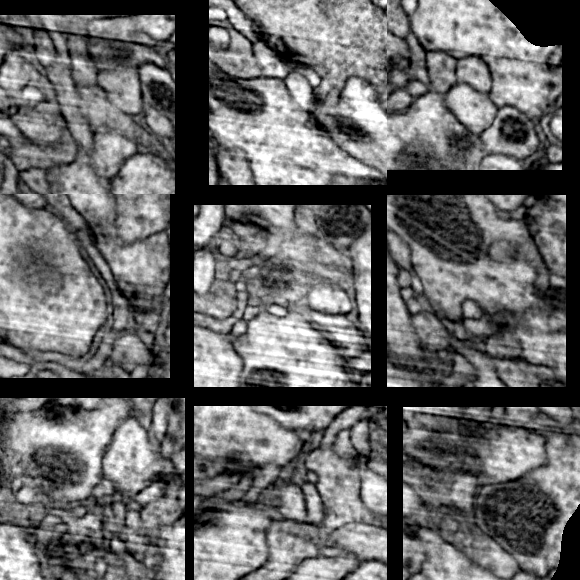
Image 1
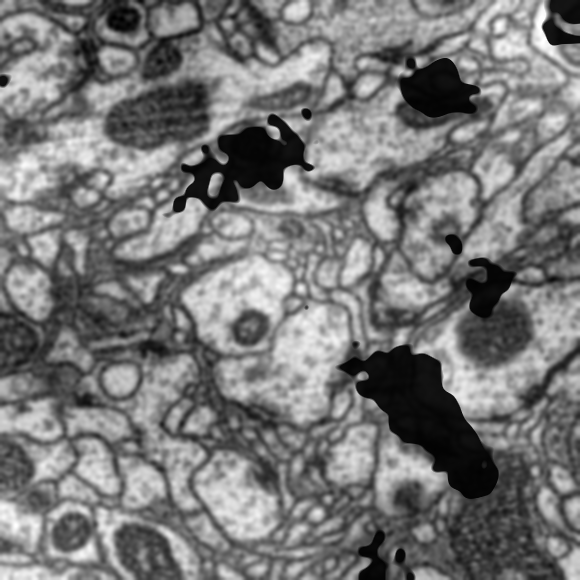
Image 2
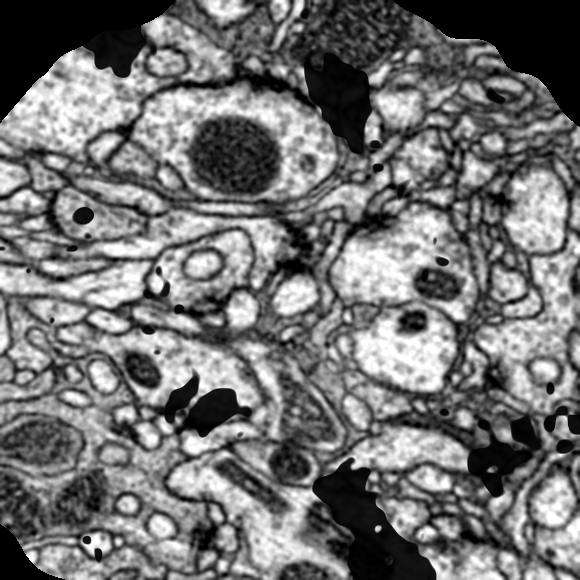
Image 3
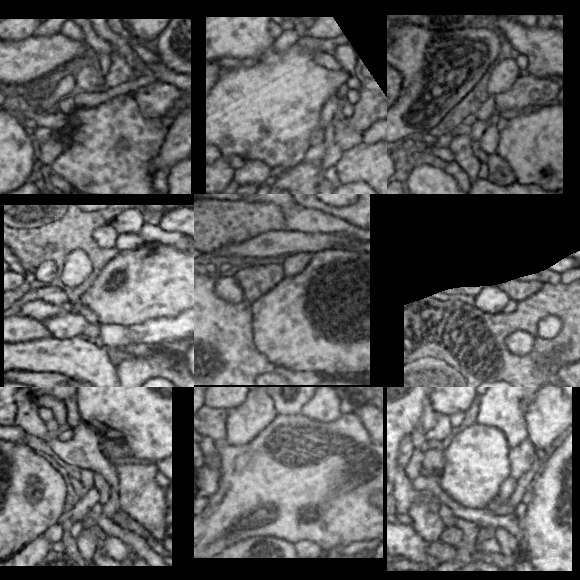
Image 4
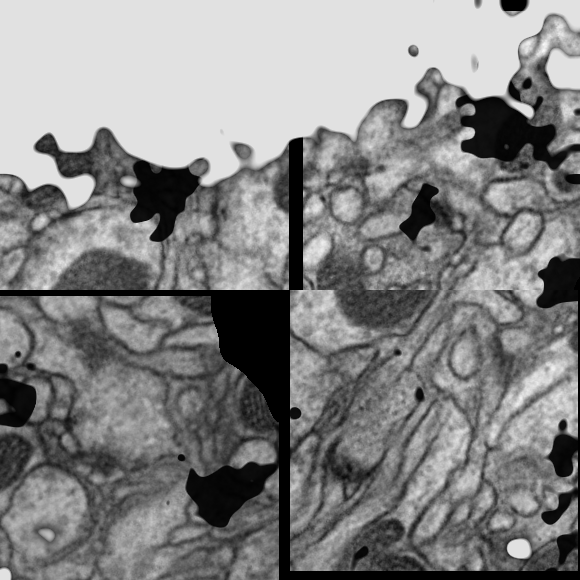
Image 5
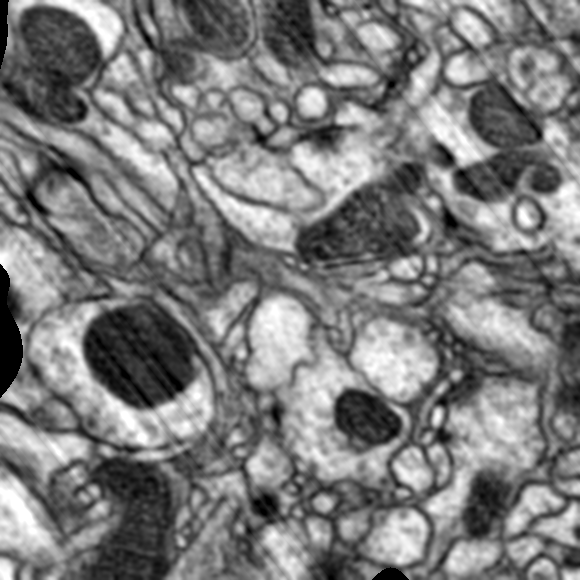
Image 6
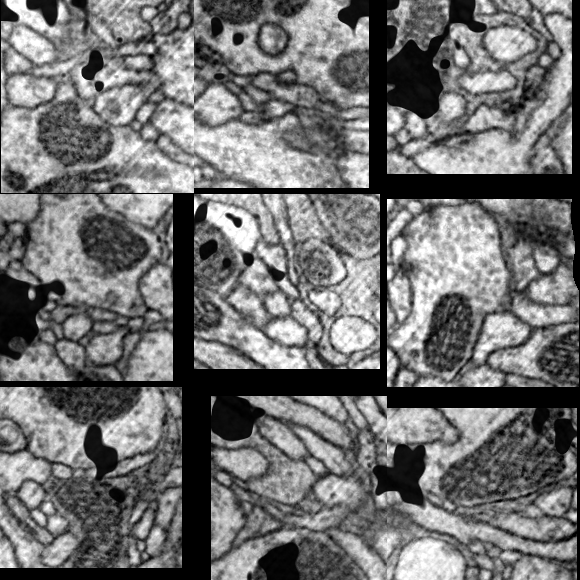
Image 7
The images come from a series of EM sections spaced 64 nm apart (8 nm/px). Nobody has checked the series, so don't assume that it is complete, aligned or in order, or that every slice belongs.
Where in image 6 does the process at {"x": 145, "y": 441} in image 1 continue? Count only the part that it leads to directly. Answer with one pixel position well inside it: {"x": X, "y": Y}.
{"x": 267, "y": 467}

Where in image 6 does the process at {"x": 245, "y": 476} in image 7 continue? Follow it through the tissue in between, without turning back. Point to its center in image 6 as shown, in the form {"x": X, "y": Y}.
{"x": 80, "y": 230}

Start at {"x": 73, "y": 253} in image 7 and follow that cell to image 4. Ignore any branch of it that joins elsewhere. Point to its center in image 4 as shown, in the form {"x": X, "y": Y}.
{"x": 156, "y": 405}

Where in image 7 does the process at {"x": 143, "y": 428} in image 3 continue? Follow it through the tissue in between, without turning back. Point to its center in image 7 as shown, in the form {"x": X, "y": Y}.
{"x": 417, "y": 129}

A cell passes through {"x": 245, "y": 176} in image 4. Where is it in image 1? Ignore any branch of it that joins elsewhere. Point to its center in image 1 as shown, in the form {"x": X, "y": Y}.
{"x": 485, "y": 326}

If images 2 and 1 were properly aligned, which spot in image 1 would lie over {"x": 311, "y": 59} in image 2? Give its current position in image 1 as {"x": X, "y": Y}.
{"x": 361, "y": 97}

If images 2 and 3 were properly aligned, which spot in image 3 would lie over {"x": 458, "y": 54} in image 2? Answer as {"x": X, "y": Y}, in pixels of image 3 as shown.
{"x": 74, "y": 386}

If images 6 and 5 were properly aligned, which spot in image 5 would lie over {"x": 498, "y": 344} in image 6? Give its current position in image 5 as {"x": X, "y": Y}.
{"x": 148, "y": 497}

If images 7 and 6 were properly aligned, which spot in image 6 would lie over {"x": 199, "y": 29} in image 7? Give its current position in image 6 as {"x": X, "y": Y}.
{"x": 455, "y": 207}

